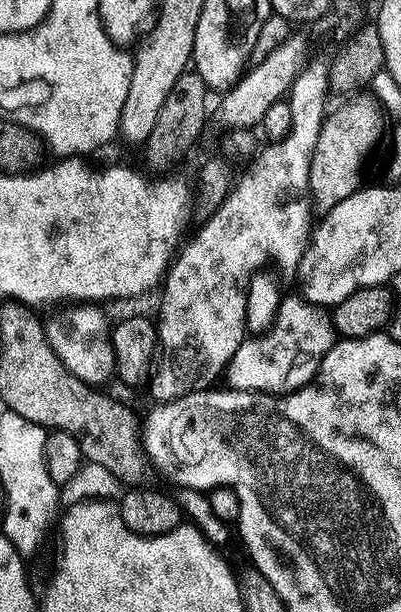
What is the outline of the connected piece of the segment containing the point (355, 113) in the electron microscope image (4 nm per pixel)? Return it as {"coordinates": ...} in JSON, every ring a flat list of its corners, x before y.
{"coordinates":[[357,93,342,103,345,104,338,111,330,110,326,114,319,139,315,141,309,166,309,194,316,206,318,203,321,207,333,207,356,193,361,183,361,166,365,163,365,155,372,153,385,127,383,108,372,94]]}

